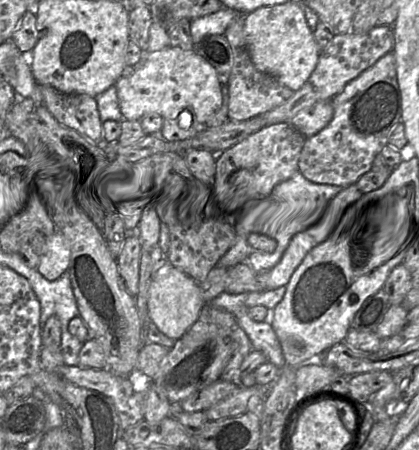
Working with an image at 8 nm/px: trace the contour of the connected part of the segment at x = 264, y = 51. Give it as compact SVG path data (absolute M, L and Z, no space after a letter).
M289 1L263 6L245 14L244 35L248 53L257 70L272 75L294 92L304 85L317 65L320 51L304 8L299 3Z

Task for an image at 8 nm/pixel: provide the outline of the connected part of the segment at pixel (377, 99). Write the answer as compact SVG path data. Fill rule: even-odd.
M393 52L386 53L371 67L348 82L330 102L334 109L333 118L324 129L306 138L298 161L298 172L310 182L344 190L350 188L356 179L371 169L374 157L387 144L391 129L401 122L401 94Z

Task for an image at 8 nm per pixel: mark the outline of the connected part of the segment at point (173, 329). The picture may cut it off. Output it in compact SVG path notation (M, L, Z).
M167 263L152 275L147 312L157 328L172 339L180 339L196 322L204 306L200 284L180 268Z

